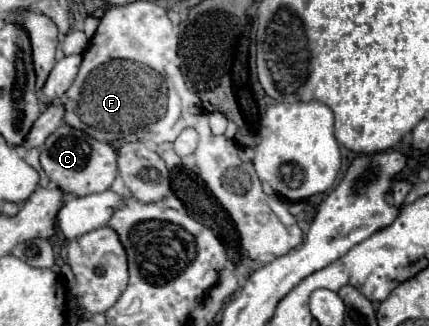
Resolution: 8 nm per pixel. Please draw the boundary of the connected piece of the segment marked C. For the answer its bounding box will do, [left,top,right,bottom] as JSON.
[41,123,117,197]

